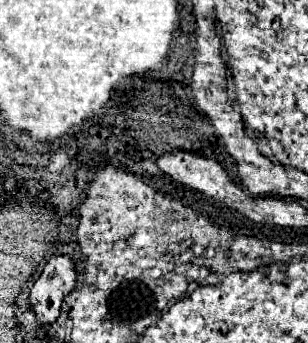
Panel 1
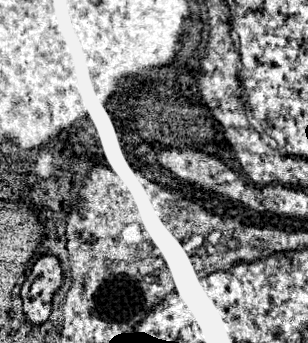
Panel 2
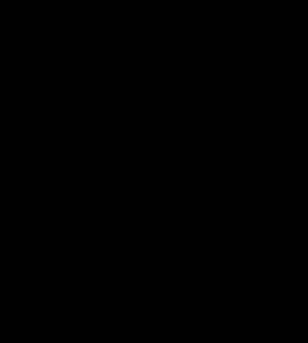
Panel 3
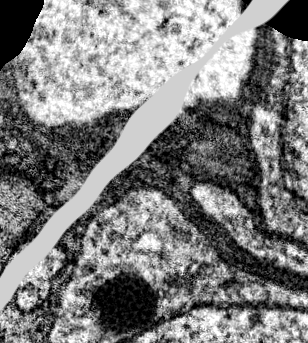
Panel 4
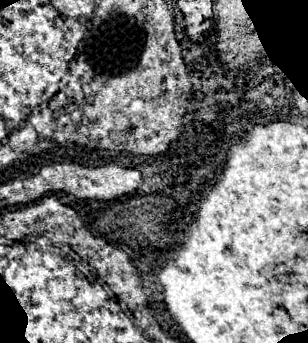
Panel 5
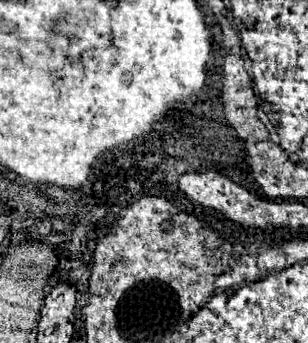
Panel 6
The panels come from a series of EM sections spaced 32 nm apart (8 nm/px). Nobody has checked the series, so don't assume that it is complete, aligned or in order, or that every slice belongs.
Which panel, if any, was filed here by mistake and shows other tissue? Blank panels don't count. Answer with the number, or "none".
none

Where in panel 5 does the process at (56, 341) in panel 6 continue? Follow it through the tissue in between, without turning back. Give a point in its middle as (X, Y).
(194, 0)

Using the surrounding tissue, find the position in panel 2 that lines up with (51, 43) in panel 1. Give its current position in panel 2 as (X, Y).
(38, 40)

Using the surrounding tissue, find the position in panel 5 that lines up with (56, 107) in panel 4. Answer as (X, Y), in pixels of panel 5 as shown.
(268, 149)

